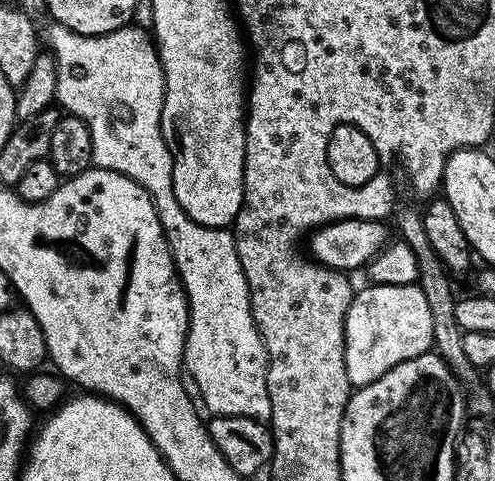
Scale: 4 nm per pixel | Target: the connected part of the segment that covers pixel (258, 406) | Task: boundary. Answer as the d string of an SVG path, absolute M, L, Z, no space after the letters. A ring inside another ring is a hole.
M127 25L107 35L81 35L67 27L51 26L48 47L56 61L57 102L63 103L69 114L80 117L88 125L92 133L94 166L132 177L150 194L156 205L164 237L182 279L186 300L190 303L190 332L186 335L184 371L194 378L202 394L201 406L206 406L211 416L235 415L269 420L272 401L266 384L266 346L252 317L248 281L236 253L233 230L205 227L192 221L192 217L184 213L180 201L176 201L174 156L170 144L162 136L162 102L166 92L162 59L155 40L134 26Z

